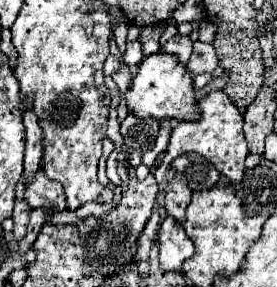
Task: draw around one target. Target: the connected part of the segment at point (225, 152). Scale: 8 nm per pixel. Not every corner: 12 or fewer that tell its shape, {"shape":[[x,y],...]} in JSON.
{"shape":[[223,91],[199,101],[201,119],[173,129],[154,173],[171,161],[203,155],[239,183],[249,153],[243,115]]}

